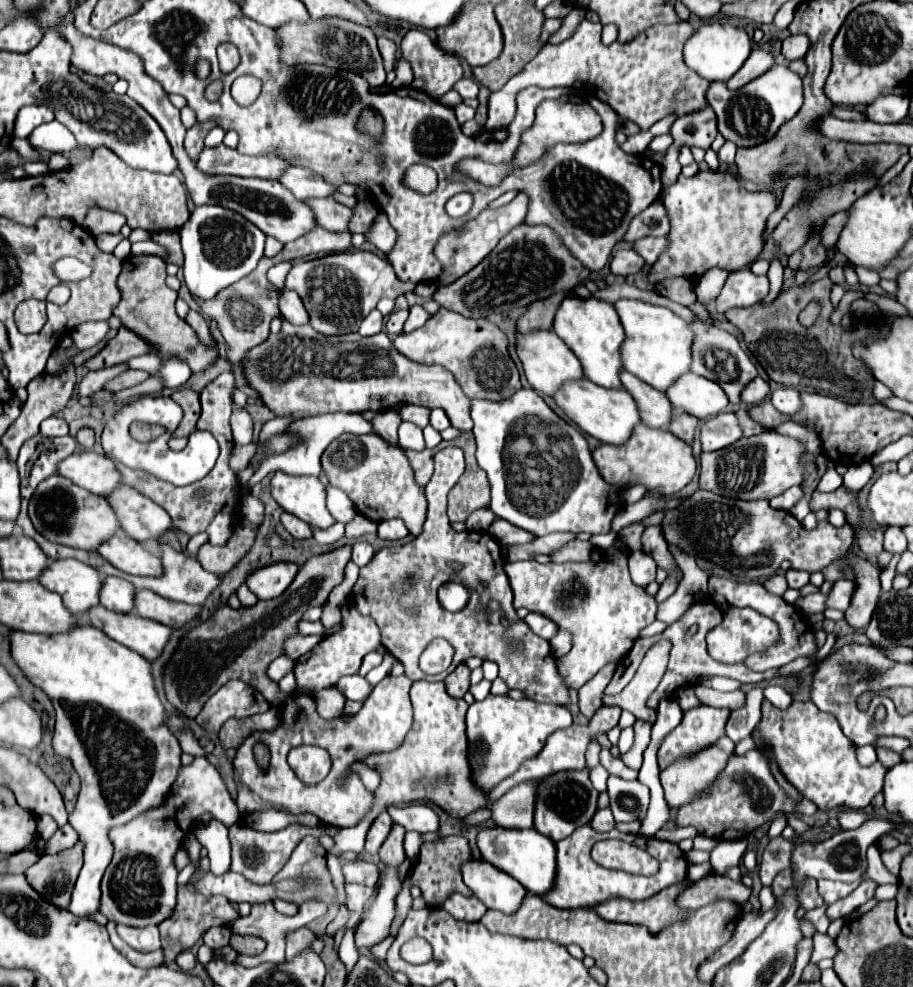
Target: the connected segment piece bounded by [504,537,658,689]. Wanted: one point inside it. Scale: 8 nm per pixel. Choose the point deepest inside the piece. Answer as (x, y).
(595, 601)

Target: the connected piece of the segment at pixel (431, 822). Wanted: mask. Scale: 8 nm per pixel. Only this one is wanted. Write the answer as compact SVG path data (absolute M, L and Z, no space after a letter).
M388 805L390 817L400 823L406 831L418 831L418 833L430 833L438 831L440 821L432 807L428 805L406 805L406 807L394 807Z

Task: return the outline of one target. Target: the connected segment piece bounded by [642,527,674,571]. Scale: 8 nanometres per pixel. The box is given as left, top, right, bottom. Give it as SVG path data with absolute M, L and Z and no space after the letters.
M646 527L644 535L642 535L642 545L644 545L644 553L648 553L660 567L664 567L666 571L672 565L672 555L668 551L662 527Z

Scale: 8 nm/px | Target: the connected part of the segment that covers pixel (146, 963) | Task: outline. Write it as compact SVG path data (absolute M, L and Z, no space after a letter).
M108 921L106 925L108 933L110 933L110 941L112 945L136 967L142 967L142 969L148 969L148 967L158 967L162 963L162 951L152 951L152 953L140 953L140 951L134 951L128 943L124 943L118 933L116 933L116 923Z

